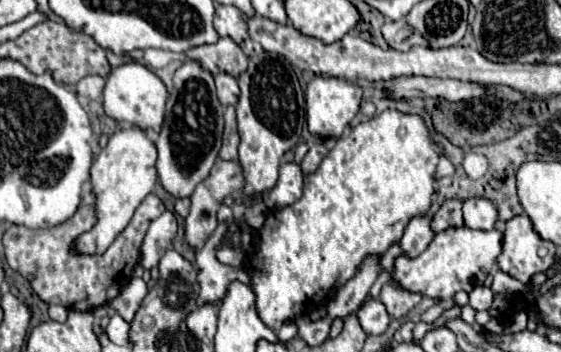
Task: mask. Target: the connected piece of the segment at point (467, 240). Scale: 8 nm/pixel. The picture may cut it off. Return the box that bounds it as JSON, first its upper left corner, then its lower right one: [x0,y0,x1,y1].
[390,227,500,301]

